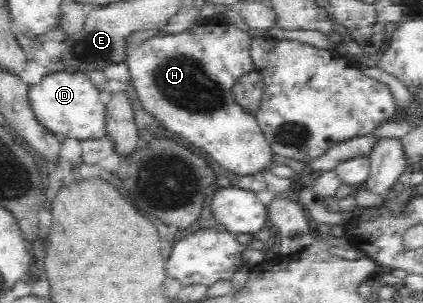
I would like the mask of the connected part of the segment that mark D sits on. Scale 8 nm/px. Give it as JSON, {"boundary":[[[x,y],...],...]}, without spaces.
{"boundary":[[[56,71],[45,75],[37,85],[29,87],[28,96],[33,114],[45,128],[59,139],[99,139],[105,135],[106,107],[99,100],[98,87],[87,75],[77,71]]]}

